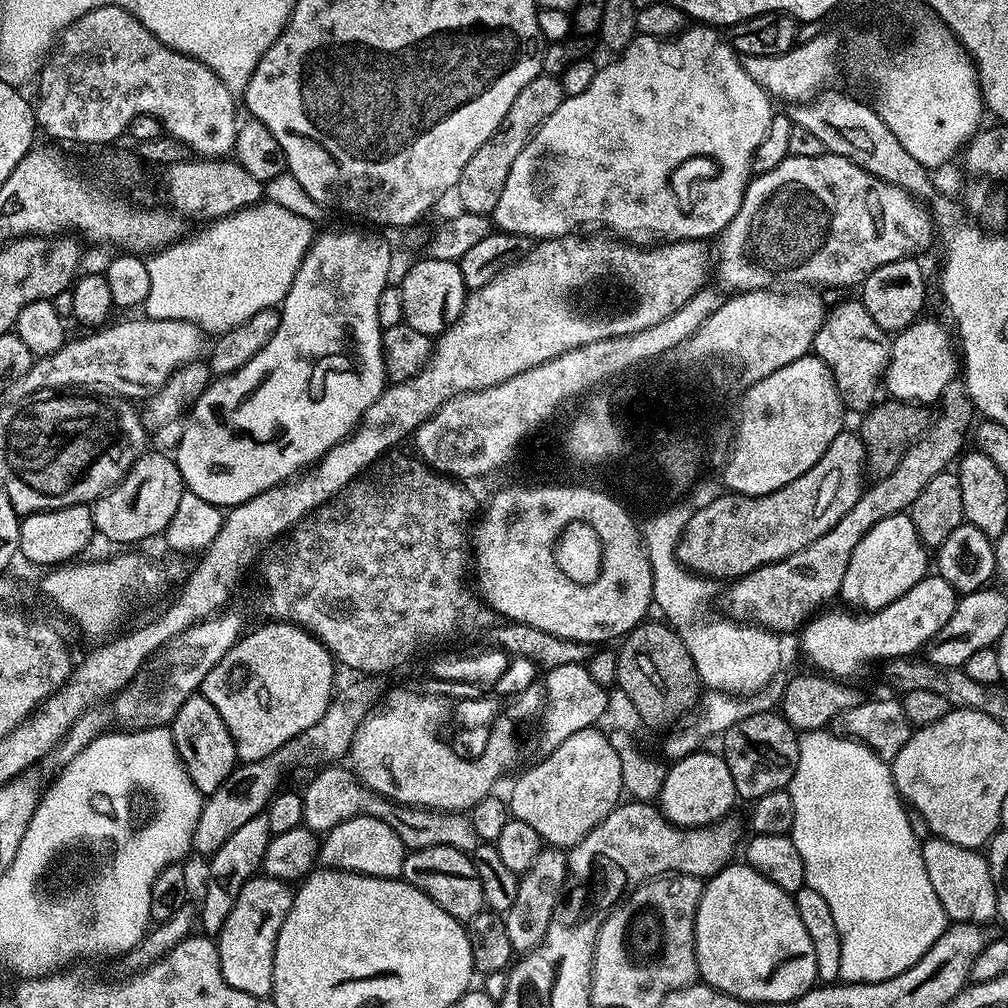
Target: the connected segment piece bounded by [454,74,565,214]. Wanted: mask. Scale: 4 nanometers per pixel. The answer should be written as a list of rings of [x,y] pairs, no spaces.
[[[541,74],[534,78],[534,82],[522,86],[522,94],[514,98],[514,106],[506,110],[506,118],[502,118],[502,126],[493,136],[466,162],[462,174],[458,178],[454,189],[454,196],[460,199],[459,207],[465,212],[482,212],[491,214],[498,206],[498,198],[502,198],[502,186],[506,186],[506,178],[510,175],[510,166],[514,166],[514,158],[522,154],[522,146],[530,142],[530,138],[558,110],[565,95],[559,79],[555,76]]]

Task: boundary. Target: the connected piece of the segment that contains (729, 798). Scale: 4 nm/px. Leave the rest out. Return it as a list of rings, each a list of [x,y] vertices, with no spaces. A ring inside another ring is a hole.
[[[697,750],[679,757],[673,768],[664,774],[662,790],[658,797],[658,807],[664,817],[678,828],[704,828],[725,819],[728,812],[738,804],[734,778],[730,766],[726,766],[723,755]]]

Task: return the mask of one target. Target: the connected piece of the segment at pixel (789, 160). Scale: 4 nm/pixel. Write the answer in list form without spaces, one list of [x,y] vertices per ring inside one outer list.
[[[789,155],[774,170],[749,179],[739,210],[723,225],[718,237],[720,245],[714,248],[715,283],[721,289],[729,288],[727,291],[732,294],[800,290],[805,286],[824,289],[863,285],[864,277],[878,270],[878,266],[923,257],[923,252],[934,244],[932,213],[920,204],[923,203],[904,188],[879,180],[841,156],[794,158]]]

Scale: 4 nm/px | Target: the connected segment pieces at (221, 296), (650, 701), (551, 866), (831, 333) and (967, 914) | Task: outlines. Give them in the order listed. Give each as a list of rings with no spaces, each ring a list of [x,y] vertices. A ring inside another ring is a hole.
[[[267,199],[203,228],[206,229],[192,237],[183,237],[165,248],[157,249],[147,259],[150,291],[142,310],[147,319],[184,320],[198,324],[210,336],[220,335],[241,325],[246,318],[258,314],[258,310],[283,305],[302,258],[318,235],[317,225],[313,221],[298,218],[298,214]]]
[[[664,622],[648,623],[637,624],[623,637],[621,648],[618,648],[616,684],[646,723],[664,728],[682,719],[692,707],[695,709],[701,703],[702,685],[694,658],[690,658],[690,650],[686,650],[679,631]]]
[[[551,846],[541,847],[538,858],[534,858],[534,866],[526,870],[518,879],[518,894],[514,898],[514,906],[503,913],[506,922],[506,935],[510,937],[513,953],[523,954],[536,948],[550,926],[550,918],[554,914],[554,906],[560,901],[564,888],[564,879],[568,876],[568,858],[565,849]]]
[[[863,299],[844,300],[833,312],[831,309],[830,315],[825,319],[816,336],[814,352],[835,374],[836,382],[840,386],[840,394],[849,409],[857,408],[857,413],[863,414],[881,399],[884,373],[887,372],[892,357],[892,340],[889,333],[884,332],[882,326],[874,322],[874,318],[870,318],[870,310],[866,310]]]
[[[931,838],[921,843],[920,853],[922,866],[926,866],[926,875],[930,878],[930,886],[934,886],[934,894],[938,894],[938,902],[942,902],[942,910],[949,921],[975,924],[997,919],[996,887],[990,874],[988,857],[983,851]]]

